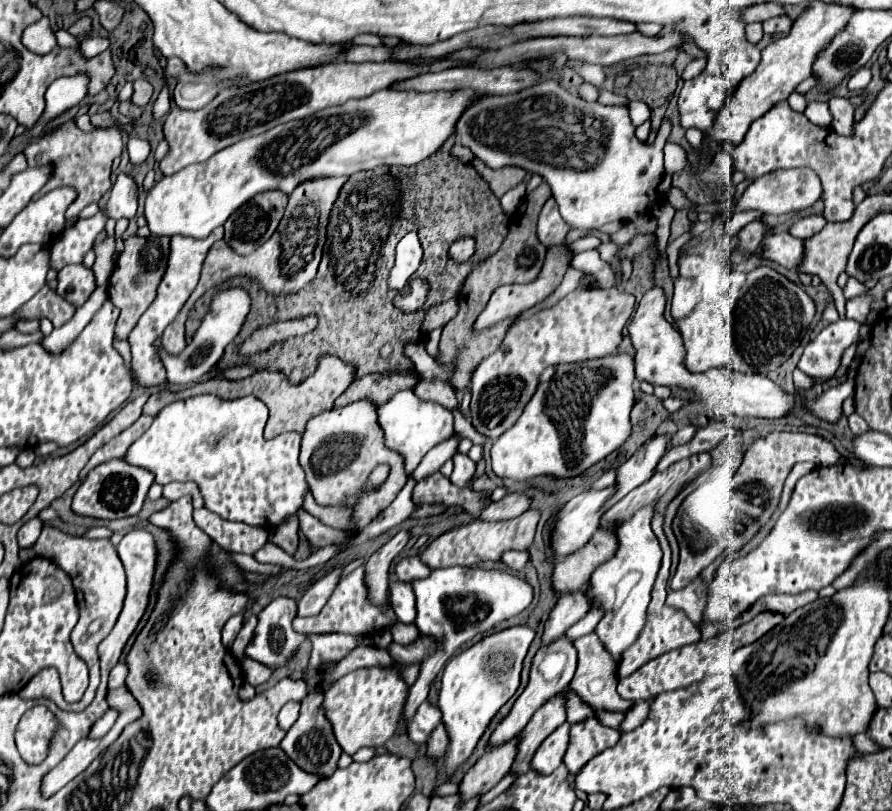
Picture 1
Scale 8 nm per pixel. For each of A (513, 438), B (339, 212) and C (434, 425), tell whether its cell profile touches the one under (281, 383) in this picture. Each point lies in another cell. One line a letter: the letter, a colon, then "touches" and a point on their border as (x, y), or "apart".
A: apart
B: touches (314, 370)
C: apart

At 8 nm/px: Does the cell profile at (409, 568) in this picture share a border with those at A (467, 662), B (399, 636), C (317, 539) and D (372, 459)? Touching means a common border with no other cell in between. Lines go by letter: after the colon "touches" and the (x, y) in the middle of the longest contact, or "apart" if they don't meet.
A: apart
B: apart
C: apart
D: apart

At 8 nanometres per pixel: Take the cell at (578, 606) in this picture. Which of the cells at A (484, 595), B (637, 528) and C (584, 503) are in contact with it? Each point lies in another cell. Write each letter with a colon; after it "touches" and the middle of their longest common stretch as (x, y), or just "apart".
A: apart
B: touches (587, 598)
C: apart

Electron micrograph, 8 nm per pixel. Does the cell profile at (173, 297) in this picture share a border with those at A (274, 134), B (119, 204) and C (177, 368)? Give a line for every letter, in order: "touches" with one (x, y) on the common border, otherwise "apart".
A: touches (198, 237)
B: apart
C: touches (161, 359)

